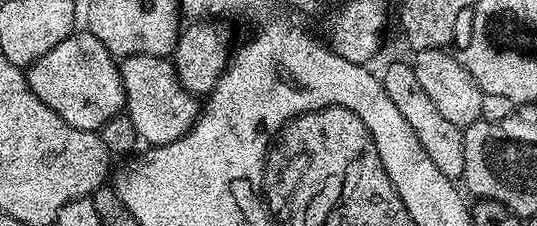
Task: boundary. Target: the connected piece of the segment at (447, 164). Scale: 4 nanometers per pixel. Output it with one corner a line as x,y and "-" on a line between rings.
409,60
394,61
383,73
380,73
380,80
388,99
396,103
396,111
404,115
404,120
408,127
416,133
416,139
420,139
420,147
428,151
428,159
444,171
444,175
451,179
461,178
464,171
464,139
463,130
456,127
456,123
451,123
448,118
440,112
425,92
424,87
420,87
420,82
416,79
416,71

